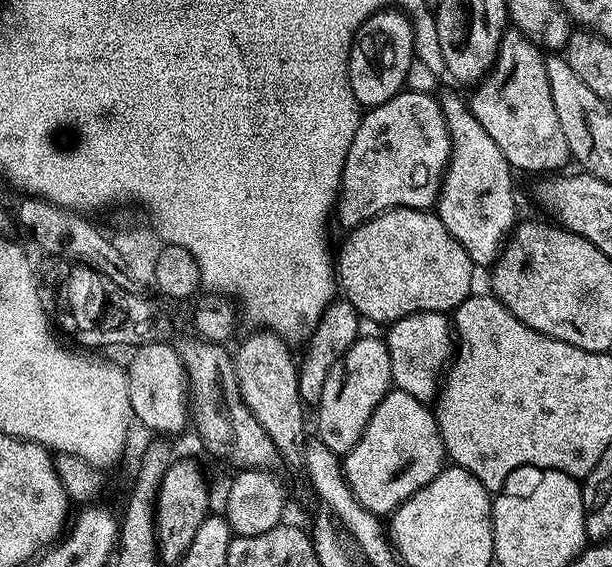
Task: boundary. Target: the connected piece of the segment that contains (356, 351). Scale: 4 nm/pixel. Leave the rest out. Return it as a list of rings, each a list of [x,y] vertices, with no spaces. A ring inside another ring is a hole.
[[[360,335],[351,344],[349,351],[345,351],[345,355],[341,355],[341,359],[333,363],[333,371],[329,371],[325,378],[321,399],[314,410],[319,442],[336,455],[345,455],[357,443],[357,439],[361,439],[373,411],[377,411],[377,403],[381,403],[381,399],[385,399],[392,388],[386,340],[382,336]]]

